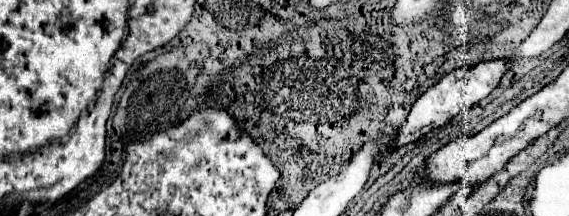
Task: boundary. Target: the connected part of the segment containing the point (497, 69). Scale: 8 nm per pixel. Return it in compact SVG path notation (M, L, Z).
M495 59L495 61L483 61L483 63L477 63L475 67L469 67L469 69L457 69L457 71L451 71L449 75L445 75L441 81L437 81L429 91L425 91L417 103L413 105L413 111L409 113L407 121L401 125L399 129L399 137L393 145L407 145L407 143L413 143L417 141L419 137L423 137L425 133L429 133L431 129L439 129L443 127L449 119L453 119L455 115L459 115L463 109L479 103L481 99L485 99L499 83L501 83L501 77L507 73L509 65L505 59Z

